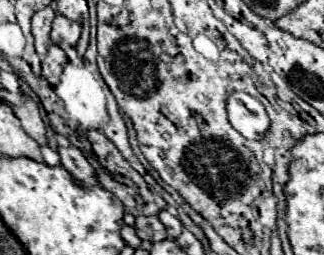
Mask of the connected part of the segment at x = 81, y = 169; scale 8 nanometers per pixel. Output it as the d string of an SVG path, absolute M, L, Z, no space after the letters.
M59 147L59 155L61 155L61 165L71 173L71 177L83 185L83 183L95 183L97 181L97 173L93 169L93 165L89 165L89 161L85 159L85 155L77 149L77 147Z

